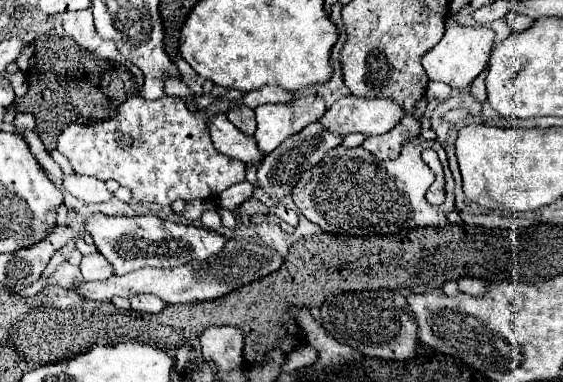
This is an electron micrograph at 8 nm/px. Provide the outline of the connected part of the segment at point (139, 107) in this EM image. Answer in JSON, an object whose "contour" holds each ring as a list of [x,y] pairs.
{"contour":[[[266,86],[248,92],[236,102],[216,102],[198,114],[186,110],[176,98],[160,98],[146,102],[140,96],[128,98],[116,114],[94,126],[70,124],[58,136],[58,150],[70,160],[76,174],[94,176],[98,180],[116,180],[132,190],[136,202],[156,202],[170,206],[174,200],[216,200],[222,190],[246,180],[246,164],[220,154],[208,134],[208,118],[216,112],[226,112],[234,104],[254,108],[258,104],[286,104],[296,94],[280,86]]]}

